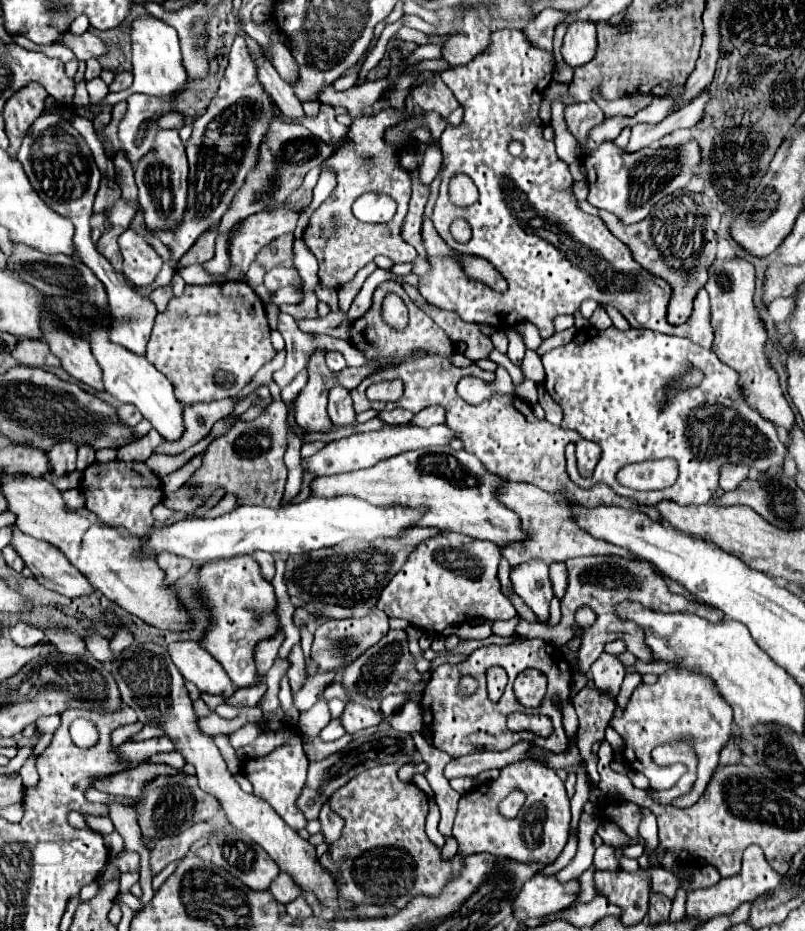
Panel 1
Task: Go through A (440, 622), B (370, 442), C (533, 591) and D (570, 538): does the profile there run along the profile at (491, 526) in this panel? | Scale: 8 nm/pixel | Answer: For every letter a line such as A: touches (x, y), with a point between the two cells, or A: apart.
A: touches (473, 537)
B: touches (381, 460)
C: apart
D: touches (512, 512)

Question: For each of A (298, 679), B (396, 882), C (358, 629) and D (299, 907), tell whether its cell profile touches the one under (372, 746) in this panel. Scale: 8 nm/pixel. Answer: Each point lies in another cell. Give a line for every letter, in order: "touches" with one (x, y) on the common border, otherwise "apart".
A: apart
B: touches (365, 770)
C: apart
D: apart

